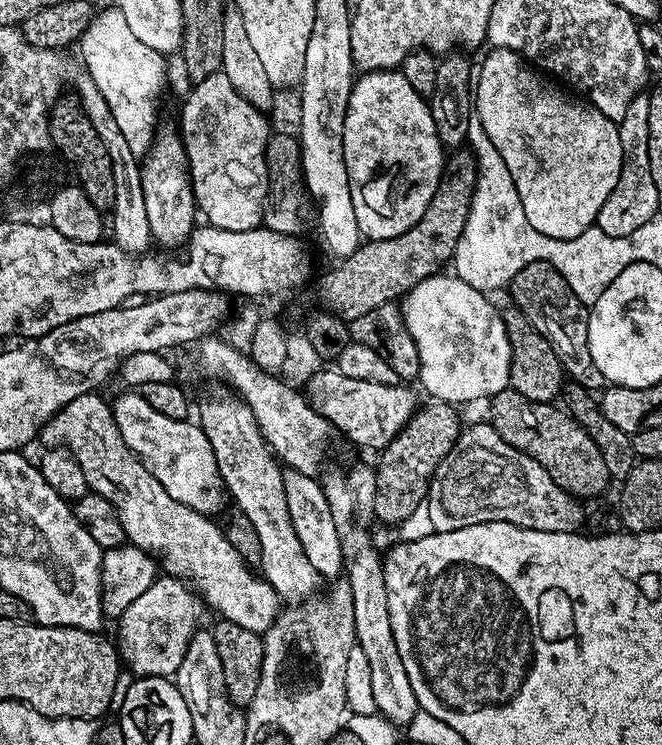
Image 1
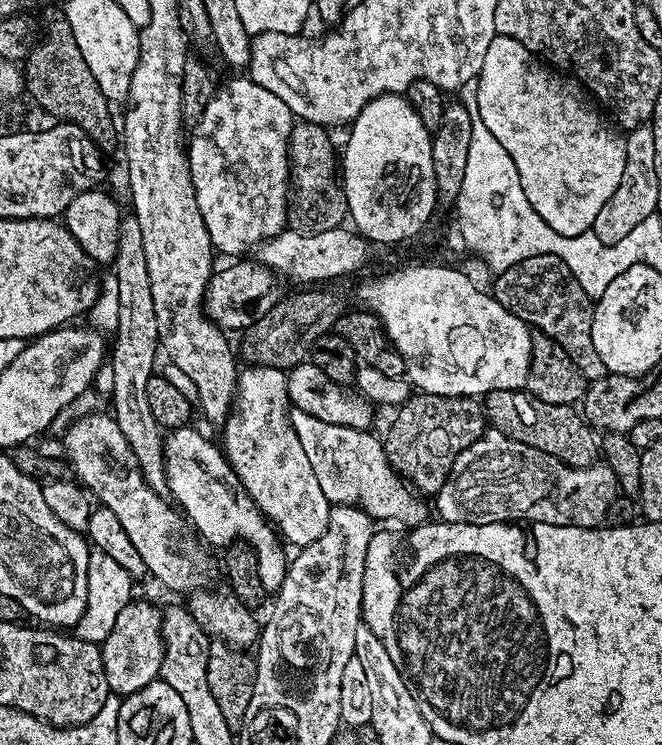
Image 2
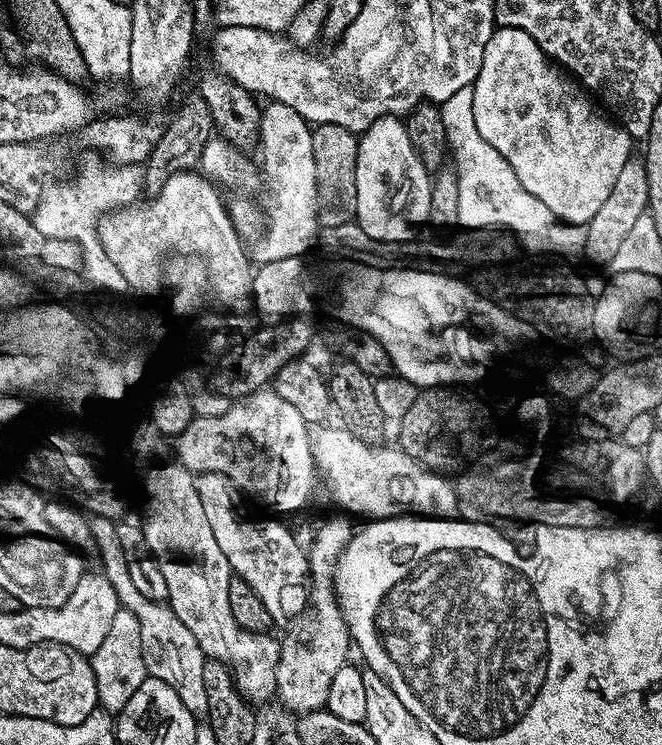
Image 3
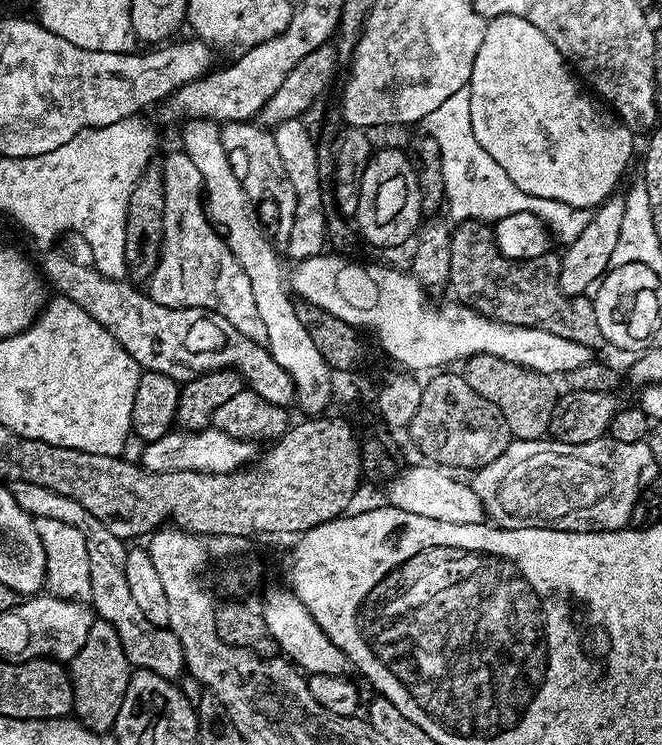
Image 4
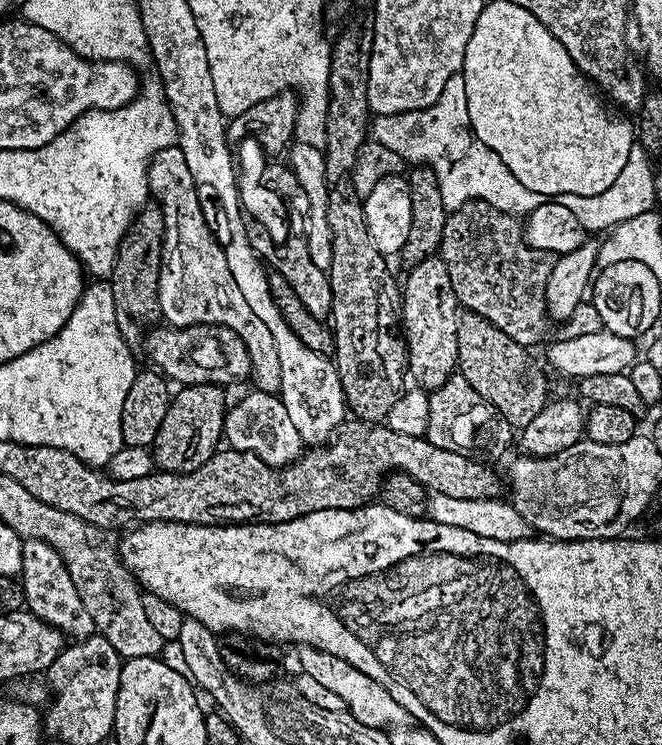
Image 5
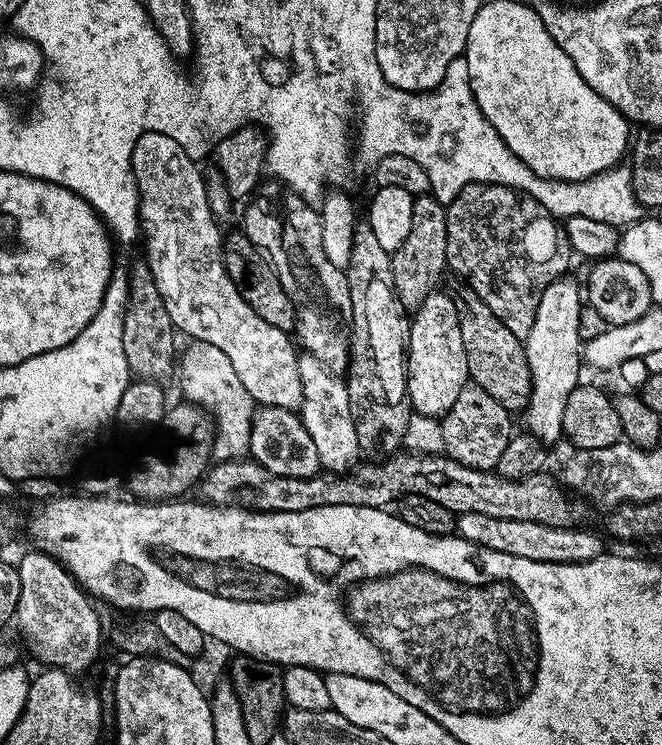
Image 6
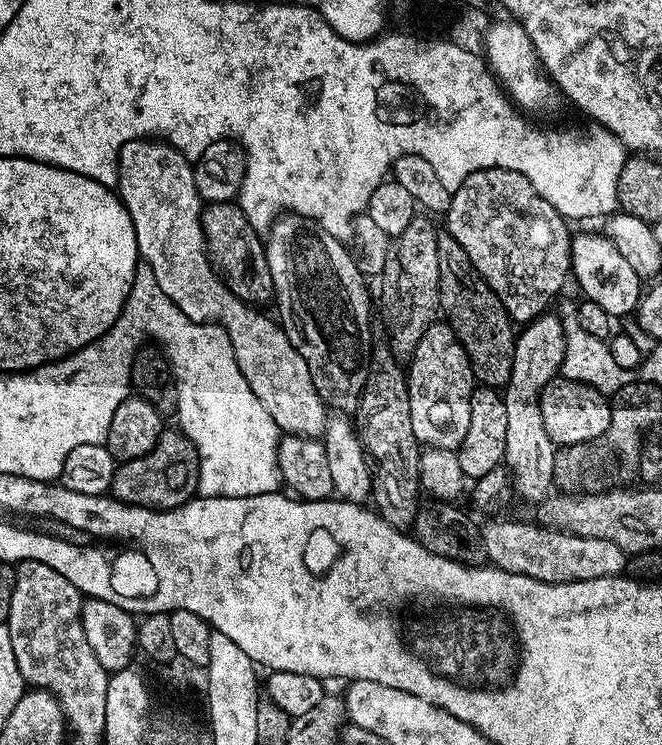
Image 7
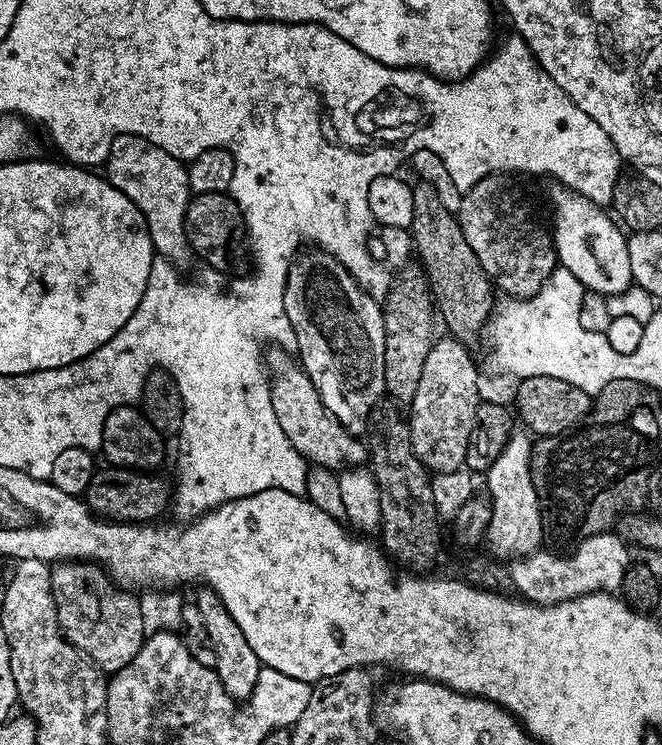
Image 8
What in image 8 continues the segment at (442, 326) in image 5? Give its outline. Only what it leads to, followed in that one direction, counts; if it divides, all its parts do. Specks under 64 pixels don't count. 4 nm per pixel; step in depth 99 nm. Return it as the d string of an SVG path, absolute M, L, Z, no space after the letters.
M455 338L437 339L423 363L422 378L419 379L418 390L415 391L410 405L410 427L414 454L418 454L429 473L456 472L465 467L466 446L470 442L470 430L474 430L474 414L482 402L480 396L480 372L467 352L465 345Z

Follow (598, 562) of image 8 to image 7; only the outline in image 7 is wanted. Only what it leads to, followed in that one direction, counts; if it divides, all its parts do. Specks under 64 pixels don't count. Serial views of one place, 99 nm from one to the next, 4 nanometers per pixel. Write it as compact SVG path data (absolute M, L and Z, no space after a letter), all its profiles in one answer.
M492 522L481 529L489 563L511 574L526 574L547 584L588 581L590 578L621 575L627 569L628 554L604 538L571 536L534 522Z

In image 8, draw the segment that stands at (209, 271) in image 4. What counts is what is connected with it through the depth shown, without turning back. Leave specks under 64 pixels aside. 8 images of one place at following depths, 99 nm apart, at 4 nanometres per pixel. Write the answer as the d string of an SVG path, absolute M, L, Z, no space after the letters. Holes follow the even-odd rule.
M115 136L106 161L107 168L106 179L122 190L122 194L126 194L126 198L130 198L144 215L155 255L180 266L190 256L188 235L184 229L190 199L185 161L181 157L166 154L166 150L141 136ZM299 367L284 368L276 377L273 375L270 387L278 426L282 426L282 434L290 438L294 450L298 450L298 454L304 457L309 465L340 470L348 465L363 465L369 459L367 447L357 437L348 433L333 416L328 415L319 390Z

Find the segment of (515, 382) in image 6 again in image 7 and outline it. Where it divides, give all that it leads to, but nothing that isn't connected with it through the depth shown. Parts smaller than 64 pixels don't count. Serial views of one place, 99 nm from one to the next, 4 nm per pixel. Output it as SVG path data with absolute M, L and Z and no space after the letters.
M447 234L437 235L438 242L438 270L440 271L440 306L447 323L451 324L454 334L462 342L472 367L473 377L481 385L497 390L507 385L512 367L514 366L514 350L516 349L517 333L512 332L514 321L504 308L504 303L496 297L494 290L476 272L475 266L470 262L466 250L454 242L454 238Z

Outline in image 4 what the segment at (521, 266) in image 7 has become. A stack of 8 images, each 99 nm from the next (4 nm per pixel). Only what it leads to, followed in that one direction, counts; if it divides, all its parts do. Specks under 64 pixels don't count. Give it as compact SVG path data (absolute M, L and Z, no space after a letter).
M460 222L455 225L448 279L450 289L456 295L453 297L492 320L548 332L548 324L544 324L544 304L548 304L548 300L556 300L556 304L560 302L560 312L556 312L556 316L564 320L560 264L547 264L545 255L527 261L506 258L496 249L493 233L484 228L487 227L480 222Z

